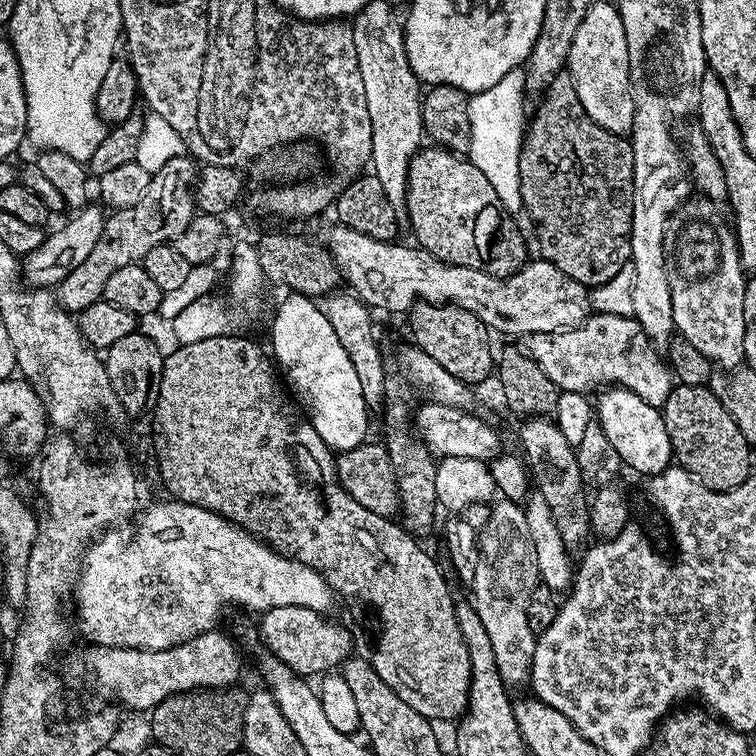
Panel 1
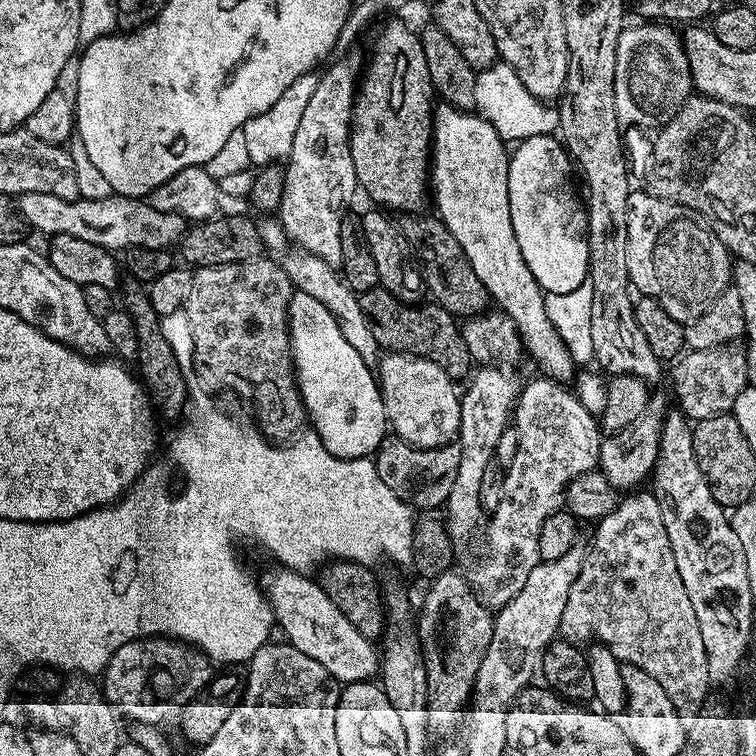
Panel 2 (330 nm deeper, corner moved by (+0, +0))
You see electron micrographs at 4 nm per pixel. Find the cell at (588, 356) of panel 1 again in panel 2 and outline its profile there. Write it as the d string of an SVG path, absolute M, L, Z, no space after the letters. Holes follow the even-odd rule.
M736 342L697 352L685 351L675 361L676 373L672 376L673 382L676 383L679 411L692 422L731 413L734 398L738 398L738 394L742 394L742 390L749 387L746 360L747 355L743 347Z

